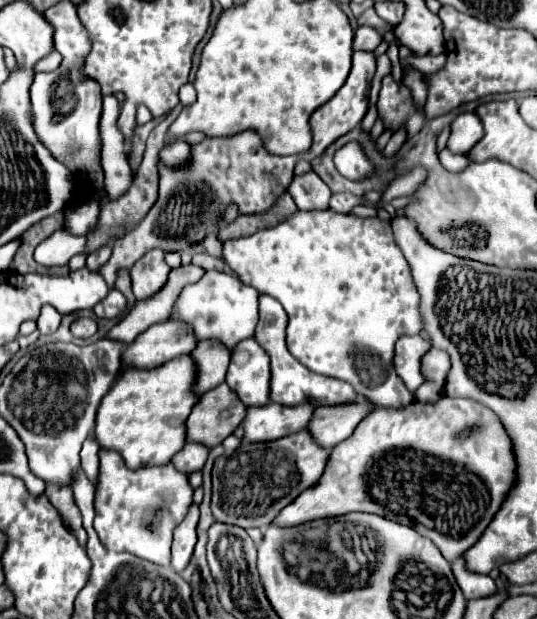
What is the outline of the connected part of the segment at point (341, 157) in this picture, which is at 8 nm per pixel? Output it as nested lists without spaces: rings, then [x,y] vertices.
[[[349,142],[335,152],[335,166],[349,180],[363,180],[375,172],[357,142]]]

